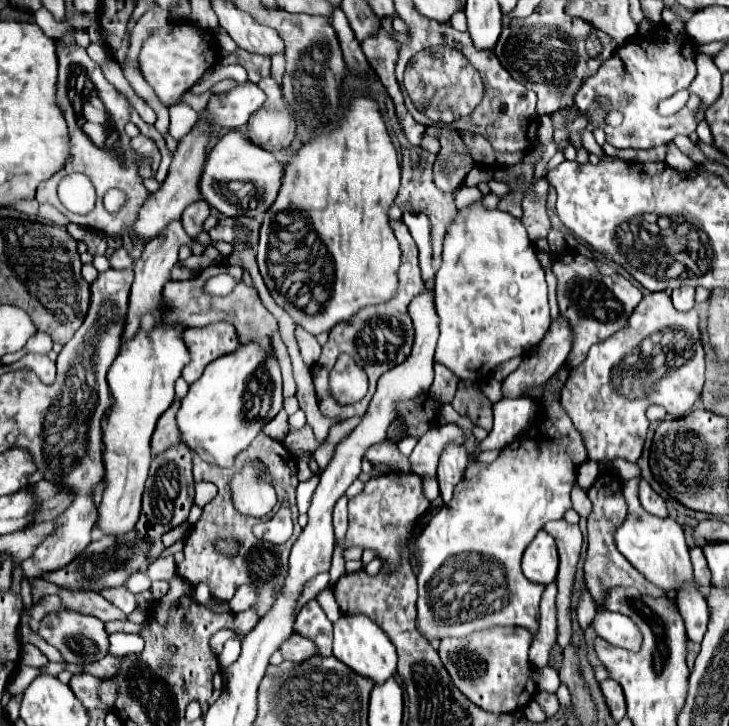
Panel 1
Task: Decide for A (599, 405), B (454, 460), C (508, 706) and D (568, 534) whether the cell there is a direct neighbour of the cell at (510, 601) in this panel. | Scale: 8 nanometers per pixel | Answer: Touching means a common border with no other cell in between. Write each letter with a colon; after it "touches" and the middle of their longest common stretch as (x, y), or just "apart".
A: touches (575, 428)
B: touches (457, 483)
C: touches (488, 628)
D: touches (551, 520)

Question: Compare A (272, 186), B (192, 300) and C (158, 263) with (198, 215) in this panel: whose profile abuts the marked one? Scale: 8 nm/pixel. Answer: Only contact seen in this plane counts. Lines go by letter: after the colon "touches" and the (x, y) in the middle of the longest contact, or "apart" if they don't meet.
A: touches (207, 202)
B: apart
C: touches (185, 229)

